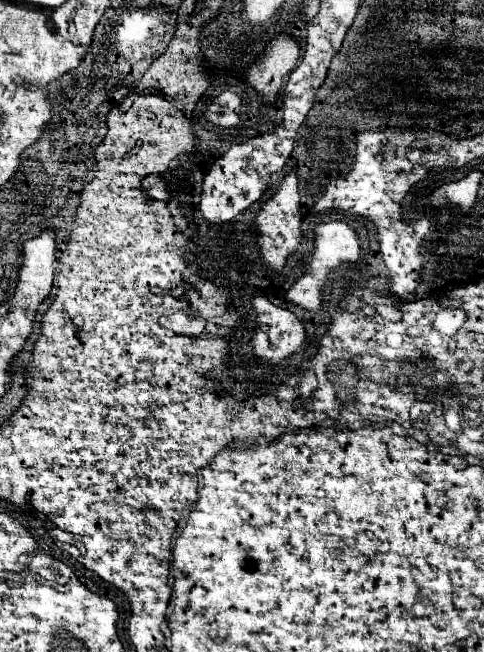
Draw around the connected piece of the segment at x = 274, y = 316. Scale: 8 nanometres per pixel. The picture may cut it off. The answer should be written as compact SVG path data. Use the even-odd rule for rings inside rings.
M256 296L252 304L258 308L258 324L262 324L256 328L252 348L262 362L276 364L306 346L304 328L290 310L278 308L262 296Z

